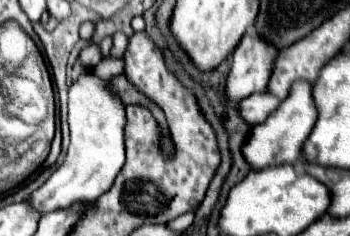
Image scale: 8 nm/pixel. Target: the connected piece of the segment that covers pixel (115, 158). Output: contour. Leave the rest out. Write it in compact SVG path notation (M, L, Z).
M84 70L70 86L68 108L70 146L66 158L62 166L56 168L54 174L28 196L34 208L38 208L42 214L50 212L50 208L66 208L66 204L72 204L74 200L98 200L110 190L114 178L124 166L126 110L110 82L98 78L90 70Z

